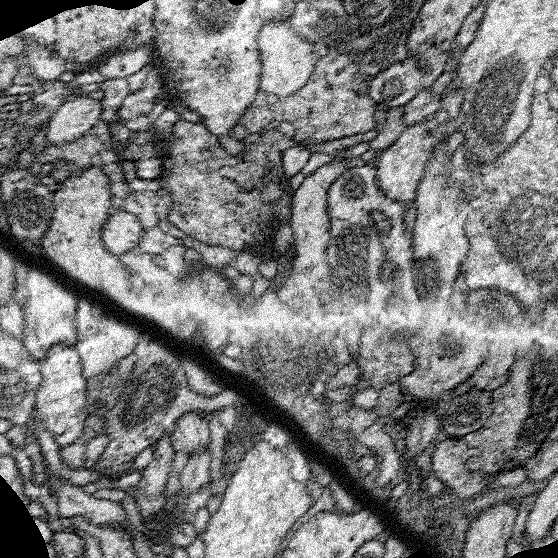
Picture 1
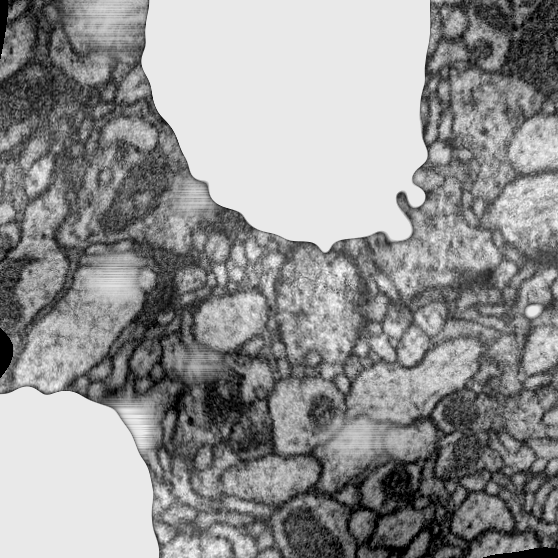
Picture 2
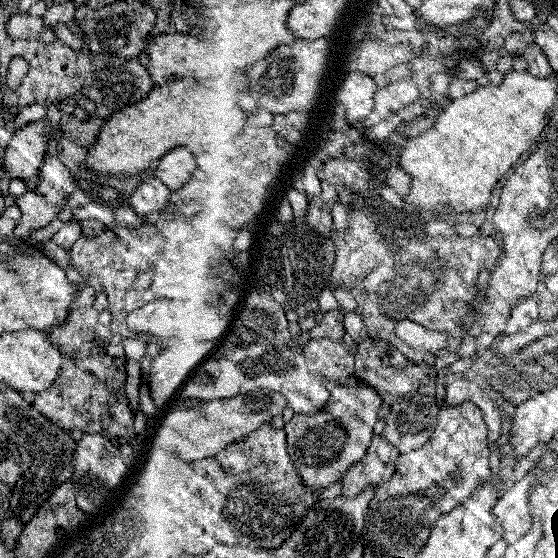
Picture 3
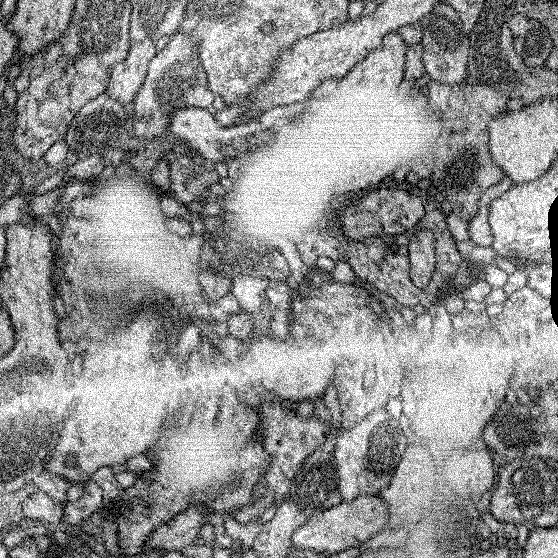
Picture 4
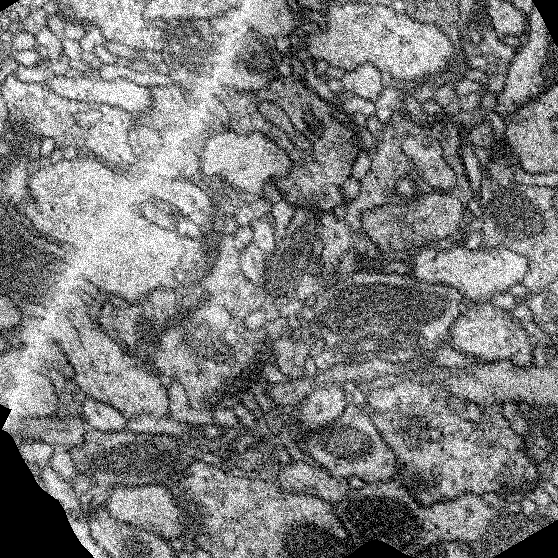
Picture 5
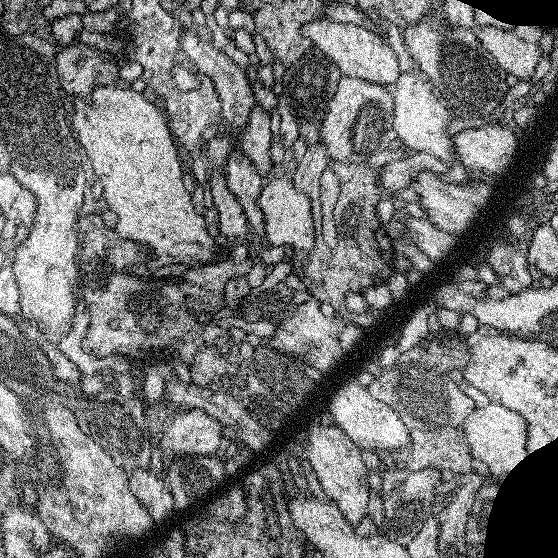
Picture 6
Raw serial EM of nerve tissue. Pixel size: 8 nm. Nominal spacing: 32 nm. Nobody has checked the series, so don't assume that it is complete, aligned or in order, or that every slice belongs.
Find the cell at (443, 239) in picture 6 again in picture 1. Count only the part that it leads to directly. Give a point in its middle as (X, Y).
(119, 235)

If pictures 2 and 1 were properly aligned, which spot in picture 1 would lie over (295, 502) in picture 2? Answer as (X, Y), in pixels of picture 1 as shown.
(33, 384)

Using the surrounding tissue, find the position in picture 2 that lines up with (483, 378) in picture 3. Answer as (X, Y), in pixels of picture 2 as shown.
(72, 87)

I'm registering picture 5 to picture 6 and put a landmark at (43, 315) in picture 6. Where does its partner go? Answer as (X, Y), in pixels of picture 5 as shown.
(147, 407)

